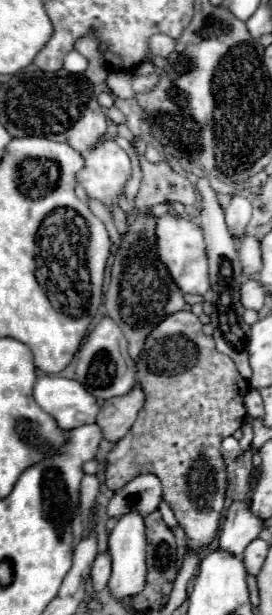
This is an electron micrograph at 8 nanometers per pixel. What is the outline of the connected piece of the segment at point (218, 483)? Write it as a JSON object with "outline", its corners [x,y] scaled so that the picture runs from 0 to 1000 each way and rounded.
{"outline":[[[662,504],[647,511],[625,511],[559,537],[537,553],[529,572],[507,582],[507,618],[537,637],[537,660],[522,663],[463,709],[419,722],[382,761],[390,790],[419,800],[507,771],[574,771],[603,790],[603,816],[632,826],[654,852],[684,865],[691,888],[713,894],[772,885],[794,872],[831,800],[831,754],[809,738],[809,719],[890,693],[904,676],[897,644],[919,634],[912,618],[875,608],[860,585],[794,569],[787,550],[757,546],[743,540],[743,530],[750,527],[728,520],[721,511],[706,511],[699,504]]]}

